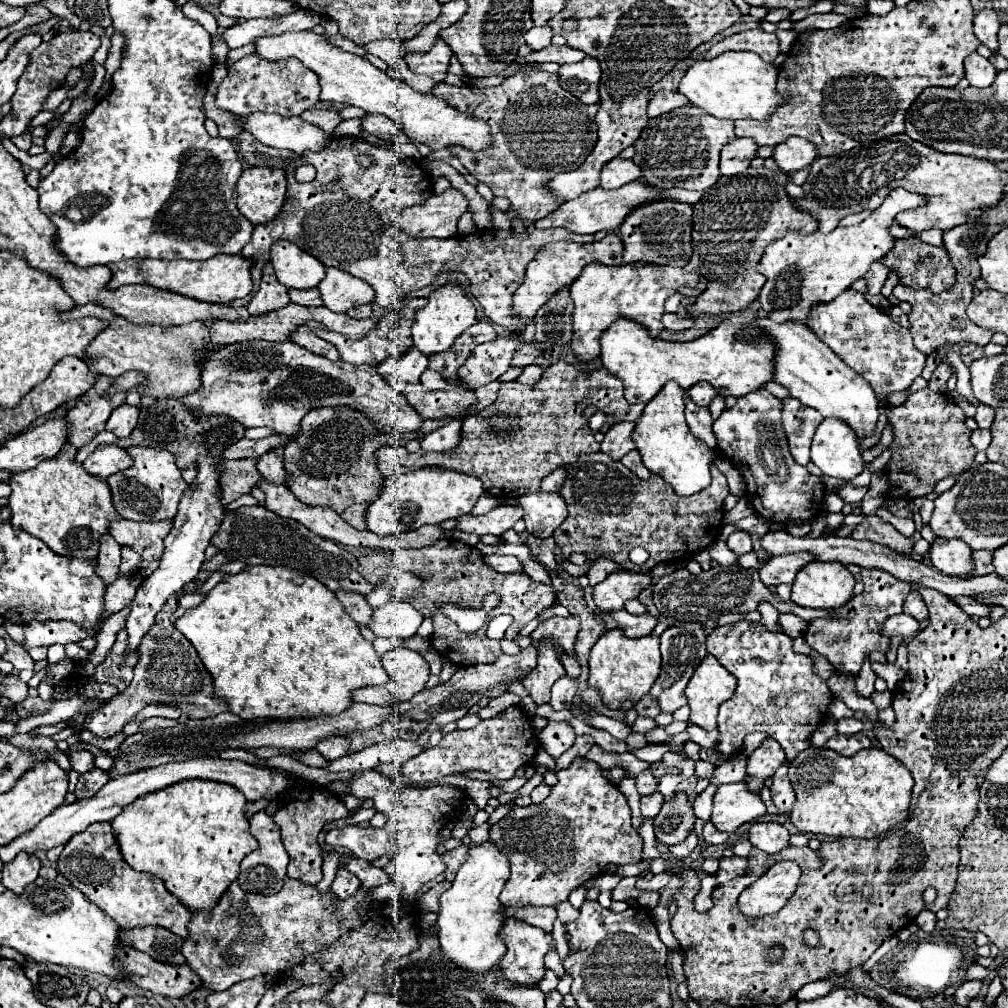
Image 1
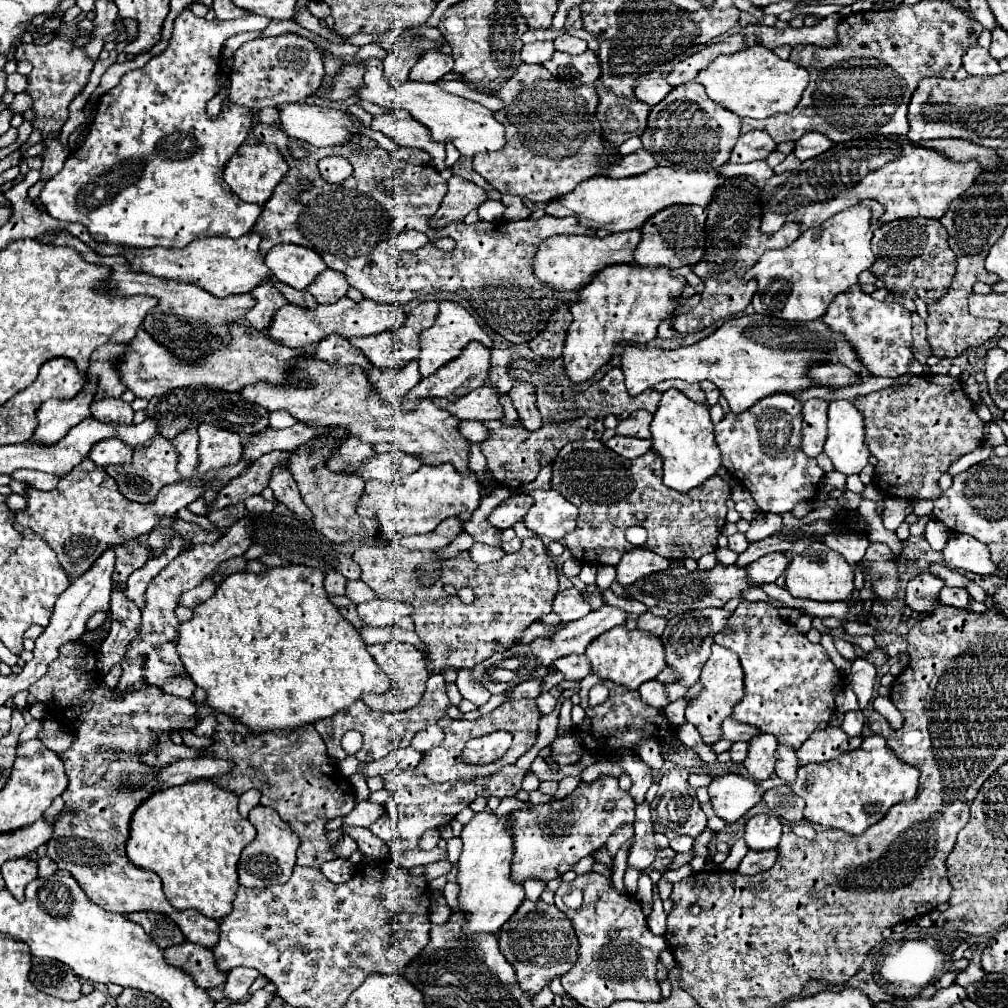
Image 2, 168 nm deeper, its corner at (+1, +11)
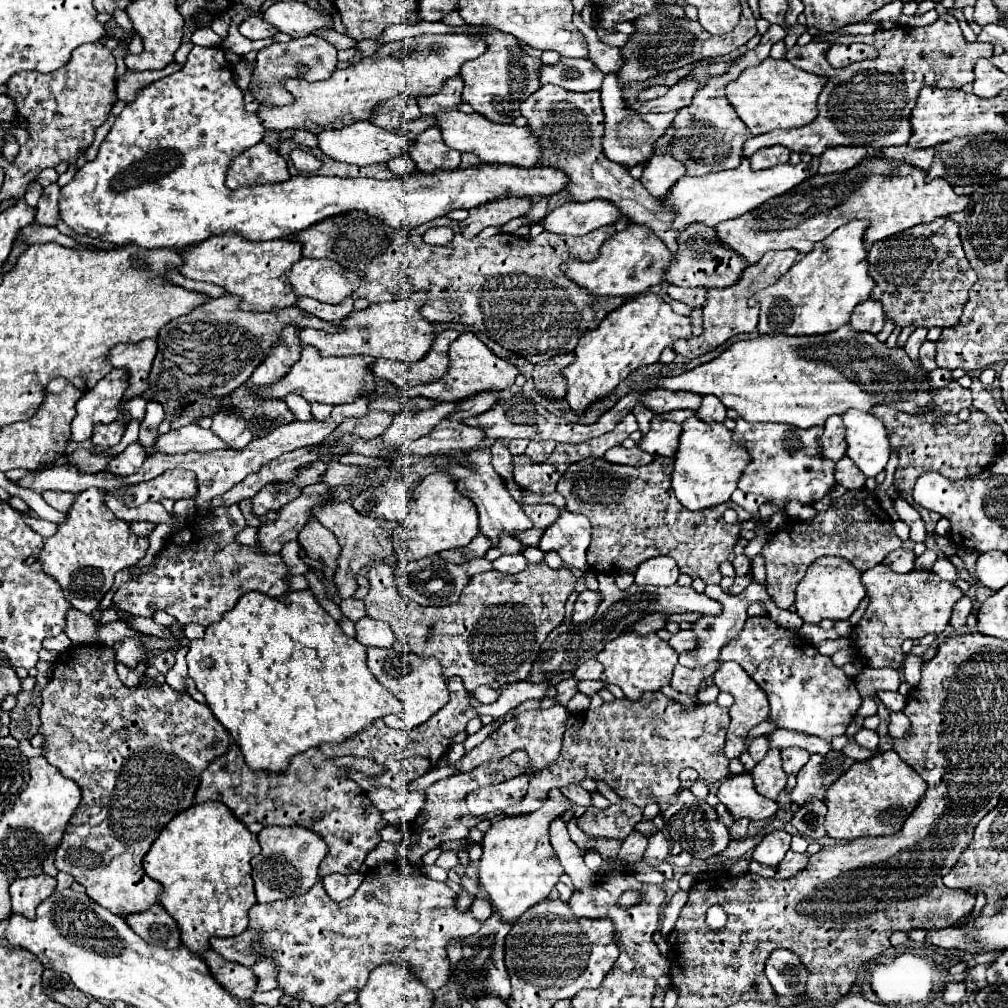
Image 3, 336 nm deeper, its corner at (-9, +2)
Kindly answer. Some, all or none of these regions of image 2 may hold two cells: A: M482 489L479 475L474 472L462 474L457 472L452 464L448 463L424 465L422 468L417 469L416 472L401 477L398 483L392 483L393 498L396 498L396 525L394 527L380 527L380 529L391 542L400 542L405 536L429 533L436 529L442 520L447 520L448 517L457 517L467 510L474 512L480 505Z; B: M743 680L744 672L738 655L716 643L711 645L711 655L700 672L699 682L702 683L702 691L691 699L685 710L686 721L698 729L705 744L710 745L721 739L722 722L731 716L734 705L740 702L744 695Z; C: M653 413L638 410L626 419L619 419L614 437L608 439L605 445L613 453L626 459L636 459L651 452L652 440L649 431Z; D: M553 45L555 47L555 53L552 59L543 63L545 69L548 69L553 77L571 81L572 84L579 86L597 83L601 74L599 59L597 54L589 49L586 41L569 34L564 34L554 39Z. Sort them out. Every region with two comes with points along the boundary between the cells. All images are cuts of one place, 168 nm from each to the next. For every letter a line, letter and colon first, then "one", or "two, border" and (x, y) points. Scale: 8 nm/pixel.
A: one
B: one
C: two, border (616, 435), (633, 436), (650, 439)
D: two, border (588, 49), (580, 54), (570, 54), (560, 50), (555, 51)

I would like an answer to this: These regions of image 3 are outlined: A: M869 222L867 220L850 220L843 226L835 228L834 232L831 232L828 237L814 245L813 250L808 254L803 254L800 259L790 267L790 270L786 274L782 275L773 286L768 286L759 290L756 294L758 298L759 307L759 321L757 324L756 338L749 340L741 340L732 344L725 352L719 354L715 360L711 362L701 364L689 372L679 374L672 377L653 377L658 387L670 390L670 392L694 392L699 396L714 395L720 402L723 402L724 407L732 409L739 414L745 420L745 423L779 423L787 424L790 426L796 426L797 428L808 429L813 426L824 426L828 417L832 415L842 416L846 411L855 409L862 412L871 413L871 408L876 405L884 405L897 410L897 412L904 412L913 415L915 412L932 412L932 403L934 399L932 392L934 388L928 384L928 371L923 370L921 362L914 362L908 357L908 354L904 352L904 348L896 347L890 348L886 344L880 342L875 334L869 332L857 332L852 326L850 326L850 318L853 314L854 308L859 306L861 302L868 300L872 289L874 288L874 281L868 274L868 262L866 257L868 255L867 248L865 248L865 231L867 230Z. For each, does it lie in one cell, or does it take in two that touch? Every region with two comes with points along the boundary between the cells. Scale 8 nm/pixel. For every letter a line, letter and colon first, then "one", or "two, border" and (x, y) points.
A: two, border (848, 323), (841, 325), (834, 331), (816, 335), (785, 335), (782, 333), (758, 335)

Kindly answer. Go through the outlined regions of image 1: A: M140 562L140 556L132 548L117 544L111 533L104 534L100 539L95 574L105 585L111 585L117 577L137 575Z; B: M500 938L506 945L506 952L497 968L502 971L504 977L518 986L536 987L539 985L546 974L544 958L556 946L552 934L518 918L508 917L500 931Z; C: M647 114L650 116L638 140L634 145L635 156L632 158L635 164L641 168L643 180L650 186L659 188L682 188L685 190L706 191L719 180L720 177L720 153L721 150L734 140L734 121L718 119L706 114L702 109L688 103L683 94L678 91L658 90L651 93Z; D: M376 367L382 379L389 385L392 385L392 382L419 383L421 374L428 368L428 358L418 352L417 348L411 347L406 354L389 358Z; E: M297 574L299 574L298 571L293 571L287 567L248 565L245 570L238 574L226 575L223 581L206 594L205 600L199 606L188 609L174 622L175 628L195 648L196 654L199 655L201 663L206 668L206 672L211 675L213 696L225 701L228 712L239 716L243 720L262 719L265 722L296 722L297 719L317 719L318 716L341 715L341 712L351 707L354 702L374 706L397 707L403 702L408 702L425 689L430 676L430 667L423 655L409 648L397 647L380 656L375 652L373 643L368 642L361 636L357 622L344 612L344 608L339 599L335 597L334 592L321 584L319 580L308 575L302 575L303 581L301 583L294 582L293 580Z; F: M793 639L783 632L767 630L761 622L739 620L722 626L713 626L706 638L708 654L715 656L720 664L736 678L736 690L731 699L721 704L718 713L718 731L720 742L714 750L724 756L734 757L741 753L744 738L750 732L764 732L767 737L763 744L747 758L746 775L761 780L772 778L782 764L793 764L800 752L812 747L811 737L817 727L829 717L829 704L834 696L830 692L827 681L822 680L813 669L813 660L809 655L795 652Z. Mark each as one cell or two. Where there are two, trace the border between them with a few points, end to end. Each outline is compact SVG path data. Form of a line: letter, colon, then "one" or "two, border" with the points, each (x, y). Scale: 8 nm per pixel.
A: two, border (122, 547), (118, 570), (119, 576)
B: one
C: two, border (688, 104), (669, 111), (650, 118)
D: one
E: two, border (380, 656), (386, 682), (359, 687), (351, 696), (354, 701)
F: two, border (767, 737), (773, 736), (776, 739), (784, 751), (787, 762)

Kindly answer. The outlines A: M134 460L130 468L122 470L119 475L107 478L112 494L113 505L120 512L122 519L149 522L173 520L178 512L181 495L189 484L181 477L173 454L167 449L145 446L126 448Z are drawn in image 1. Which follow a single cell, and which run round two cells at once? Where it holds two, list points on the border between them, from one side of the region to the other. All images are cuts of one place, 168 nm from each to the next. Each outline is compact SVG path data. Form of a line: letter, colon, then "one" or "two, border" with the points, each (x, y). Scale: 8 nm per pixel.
A: one

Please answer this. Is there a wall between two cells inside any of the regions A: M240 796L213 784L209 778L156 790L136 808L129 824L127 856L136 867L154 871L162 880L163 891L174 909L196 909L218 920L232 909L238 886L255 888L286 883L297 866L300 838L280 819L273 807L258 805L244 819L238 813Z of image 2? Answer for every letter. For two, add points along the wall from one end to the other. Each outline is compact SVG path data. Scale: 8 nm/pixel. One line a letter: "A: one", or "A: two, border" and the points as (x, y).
A: two, border (247, 818), (256, 833), (254, 838), (241, 851), (237, 860), (236, 872), (239, 885)

